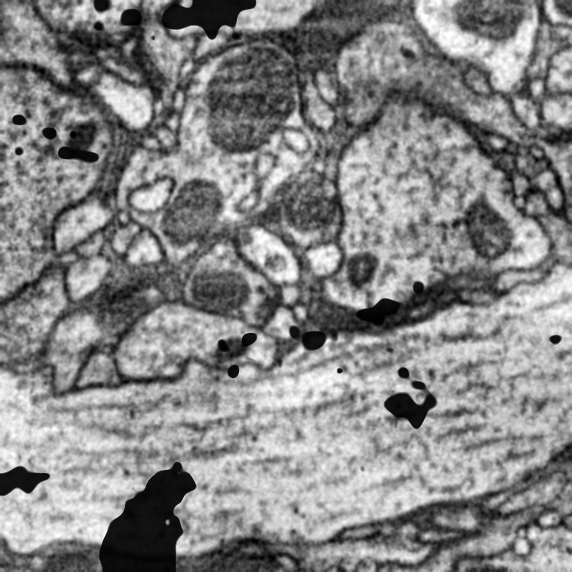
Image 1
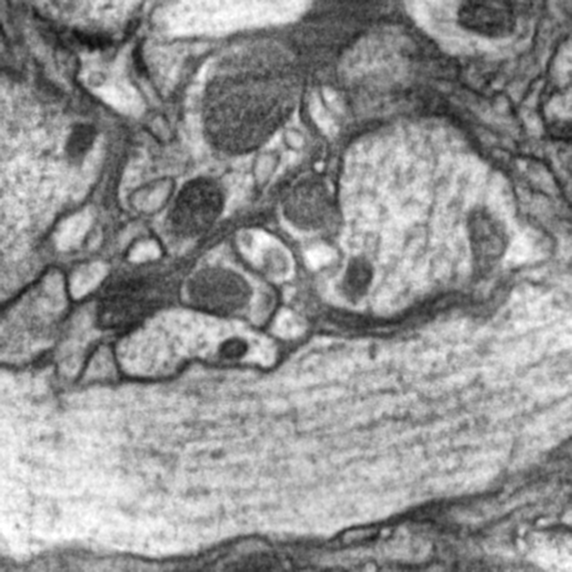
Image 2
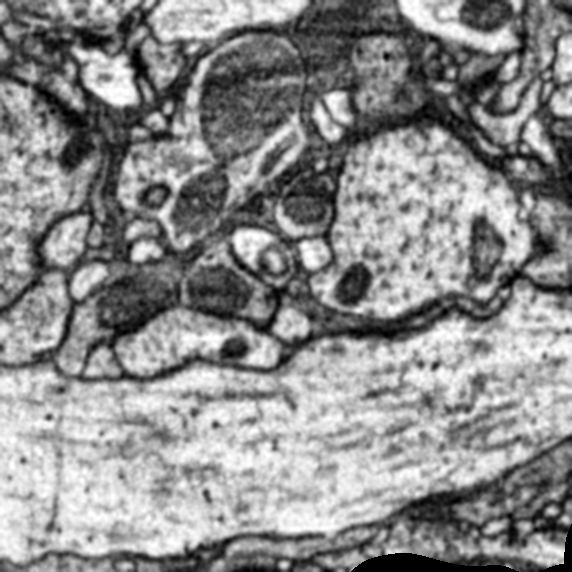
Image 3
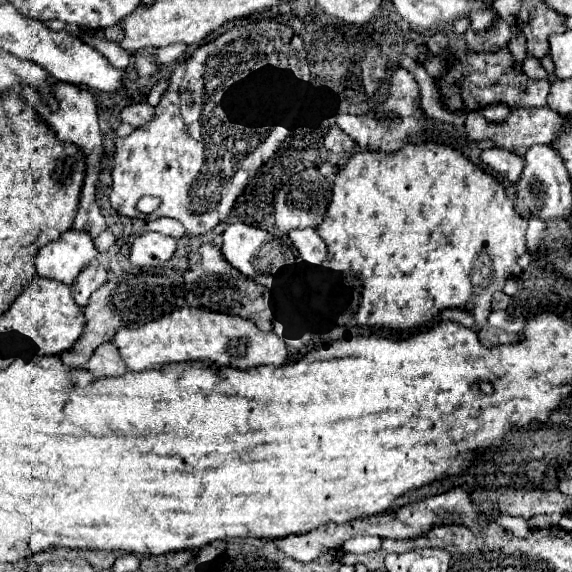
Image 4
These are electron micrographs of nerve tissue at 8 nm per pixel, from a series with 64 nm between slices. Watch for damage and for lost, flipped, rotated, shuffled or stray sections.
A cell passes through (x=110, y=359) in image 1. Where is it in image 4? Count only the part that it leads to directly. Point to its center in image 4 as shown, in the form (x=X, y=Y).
(x=106, y=362)

